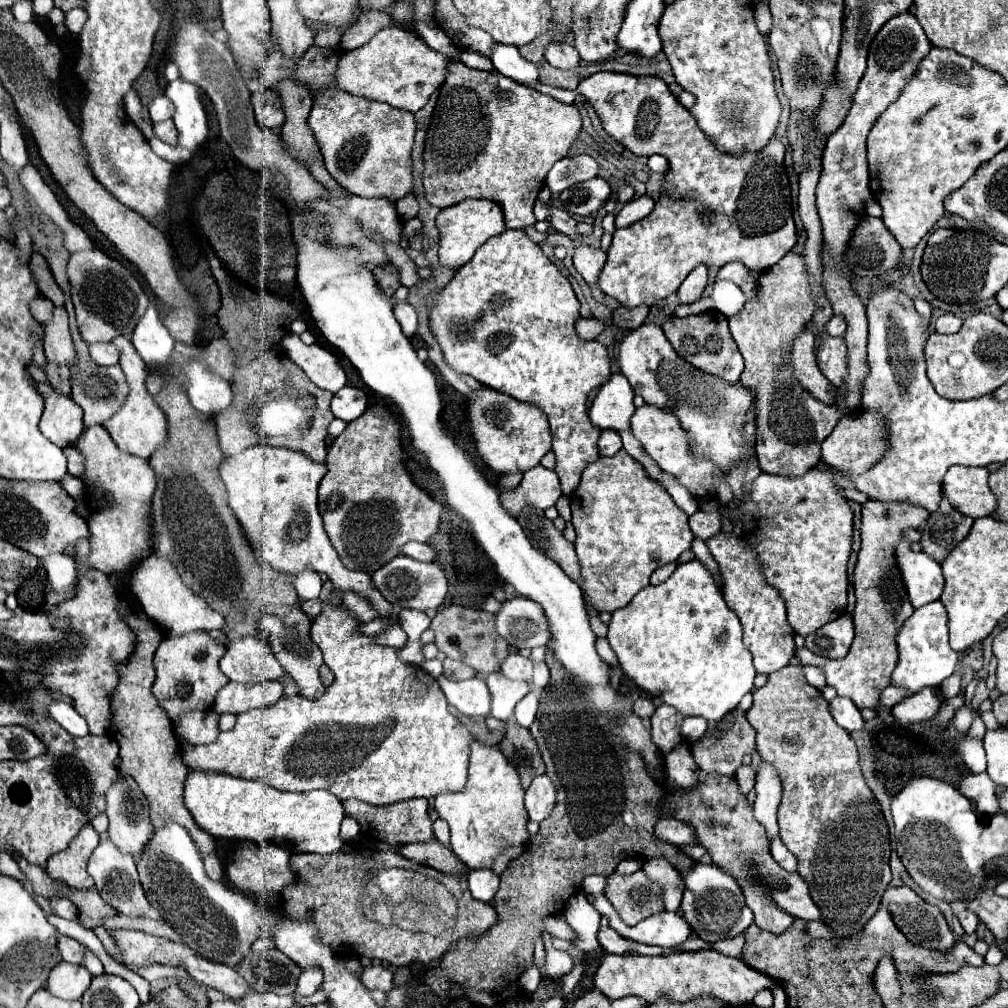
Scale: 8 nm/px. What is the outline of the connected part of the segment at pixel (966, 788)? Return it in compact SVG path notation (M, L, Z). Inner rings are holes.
M986 773L966 775L960 785L960 793L966 795L968 799L972 799L980 813L992 815L999 811L996 785L990 781L990 777Z

